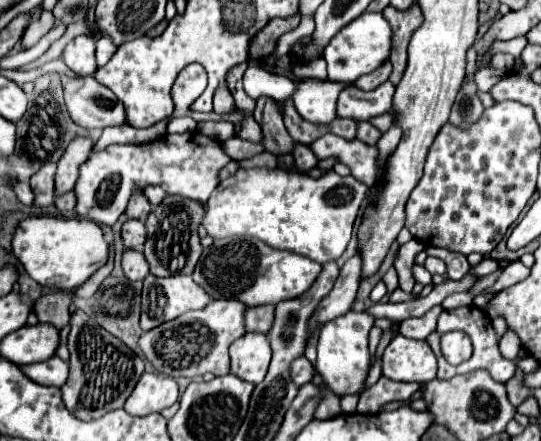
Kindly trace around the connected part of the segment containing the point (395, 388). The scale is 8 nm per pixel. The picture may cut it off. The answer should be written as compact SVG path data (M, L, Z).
M380 378L374 386L362 392L358 402L360 414L378 414L388 402L404 402L410 400L413 393L418 392L418 383L394 382L388 378Z

